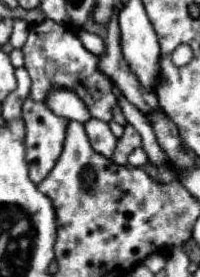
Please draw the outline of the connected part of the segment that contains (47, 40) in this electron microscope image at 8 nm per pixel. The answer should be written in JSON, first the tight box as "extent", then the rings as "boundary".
{"extent":[21,20,117,120],"boundary":[[[45,20],[41,24],[33,24],[29,28],[29,40],[21,48],[25,56],[25,70],[29,72],[33,86],[31,86],[31,98],[33,100],[45,100],[45,94],[53,88],[69,88],[75,90],[77,96],[87,104],[93,118],[111,120],[111,108],[117,104],[117,98],[113,96],[113,80],[97,70],[99,58],[93,56],[83,48],[77,34],[53,20]]]}

